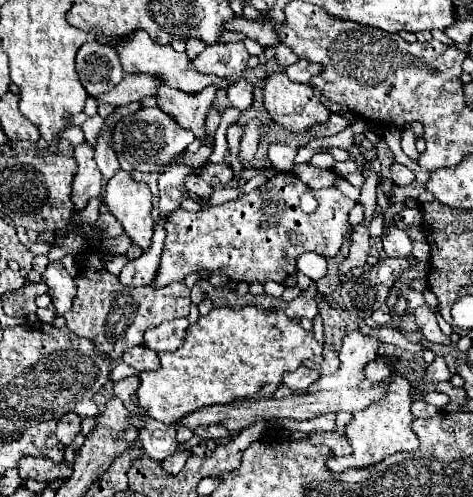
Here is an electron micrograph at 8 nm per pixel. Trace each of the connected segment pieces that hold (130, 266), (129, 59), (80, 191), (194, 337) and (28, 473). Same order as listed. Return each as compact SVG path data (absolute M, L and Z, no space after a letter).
M167 220L159 221L155 225L154 235L149 249L141 257L129 261L123 267L123 271L119 275L119 279L121 279L123 285L127 285L127 287L143 287L143 285L151 285L155 281L157 269L159 269L159 259L161 259L161 249L163 249L164 239L166 237L166 222Z
M137 29L137 31L129 33L129 35L125 35L125 39L123 37L107 37L107 35L95 35L95 39L99 43L107 43L107 45L113 45L115 47L115 51L119 55L119 61L121 61L125 73L159 75L159 77L165 79L165 83L169 87L177 87L177 89L187 91L187 93L201 91L207 85L215 85L219 89L223 89L229 83L227 79L215 79L215 75L199 75L197 71L191 71L191 61L189 61L189 57L185 53L177 53L171 45L159 45L143 29Z
M87 141L75 147L75 159L77 159L77 173L75 173L75 179L73 179L75 211L83 209L91 197L101 195L103 175L93 161L93 153L95 151Z
M217 307L207 317L199 317L193 325L189 325L183 347L179 347L173 353L159 353L159 359L161 359L161 369L139 373L141 379L141 385L137 389L139 405L153 419L177 427L177 423L183 417L209 405L233 403L235 399L273 397L273 393L281 385L285 371L295 371L305 359L311 359L315 363L323 361L323 345L315 341L313 333L303 331L299 323L289 321L287 315L281 311L267 313L257 307L245 307L233 311L227 307Z
M23 457L19 461L19 475L23 479L35 479L35 481L51 481L51 479L67 479L71 475L71 467L67 465L67 461L63 461L61 465L51 463L51 459L37 459L37 457Z

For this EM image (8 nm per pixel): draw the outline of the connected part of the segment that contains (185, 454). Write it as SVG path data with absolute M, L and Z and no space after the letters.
M177 449L171 457L167 457L163 461L163 467L167 467L167 471L171 471L171 473L179 473L189 457L191 457L191 449Z

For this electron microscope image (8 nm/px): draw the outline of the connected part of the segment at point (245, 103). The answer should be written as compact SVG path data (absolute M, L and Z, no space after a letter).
M239 79L227 87L227 99L233 107L245 111L253 101L253 85L245 79Z

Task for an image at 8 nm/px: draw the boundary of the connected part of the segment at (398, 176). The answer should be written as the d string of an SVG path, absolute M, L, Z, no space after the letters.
M393 163L391 165L391 179L395 181L397 187L405 187L405 185L411 185L415 181L415 175L411 169L407 169L405 165L401 163Z

